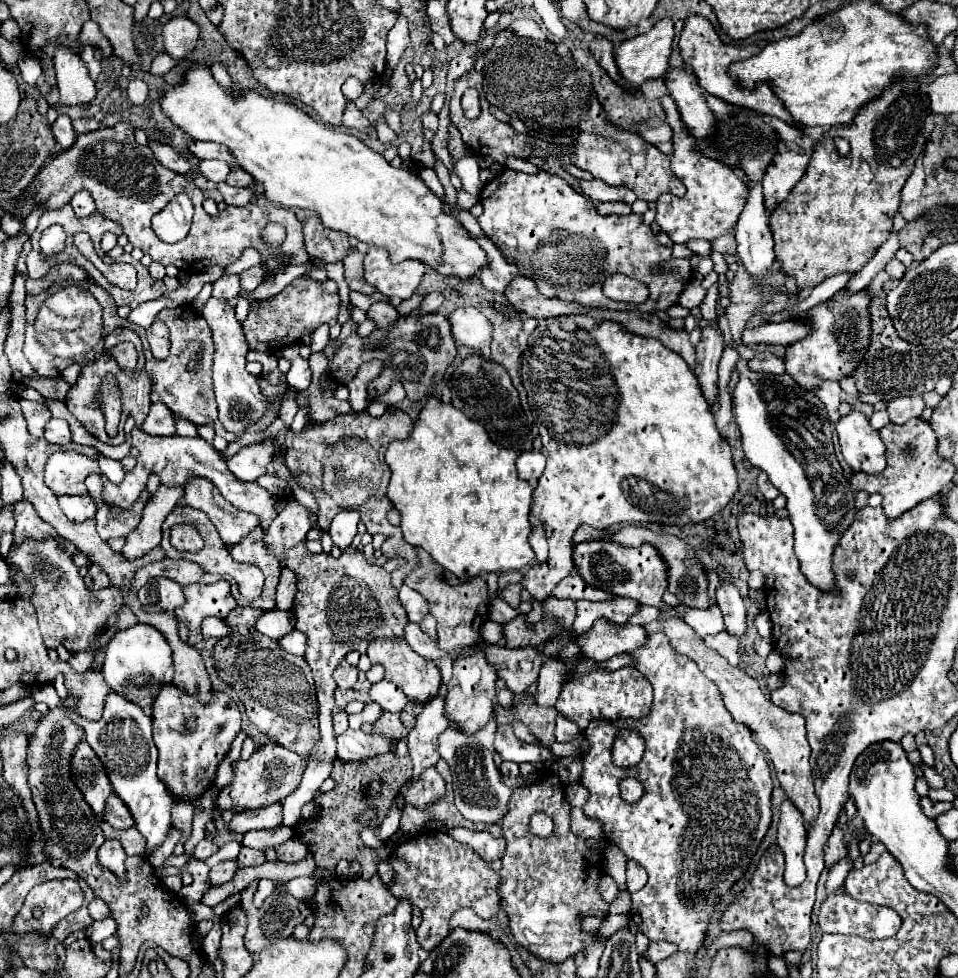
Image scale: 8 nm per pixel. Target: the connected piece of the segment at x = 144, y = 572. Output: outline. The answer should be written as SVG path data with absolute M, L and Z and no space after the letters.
M164 558L160 562L148 564L144 568L140 568L134 576L134 584L132 588L138 590L140 584L146 584L148 578L170 578L174 582L178 582L180 586L188 586L188 584L208 584L208 572L204 572L198 564L192 564L190 560L172 560L172 558Z

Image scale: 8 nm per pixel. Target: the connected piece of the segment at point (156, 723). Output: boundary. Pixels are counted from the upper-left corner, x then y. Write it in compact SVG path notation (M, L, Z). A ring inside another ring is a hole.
M162 684L158 696L154 698L154 704L152 704L152 728L154 728L154 744L160 752L158 778L166 784L166 788L170 790L174 800L192 802L192 800L200 798L208 790L208 786L214 784L218 764L228 754L232 740L240 732L240 710L238 710L236 702L226 692L212 690L210 702L202 704L194 694L184 692L176 684Z

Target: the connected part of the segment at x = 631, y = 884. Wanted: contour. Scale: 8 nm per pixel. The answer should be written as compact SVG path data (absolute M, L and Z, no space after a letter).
M628 860L626 864L626 888L628 892L638 892L642 886L645 886L648 880L646 870L642 870L642 866L634 860Z

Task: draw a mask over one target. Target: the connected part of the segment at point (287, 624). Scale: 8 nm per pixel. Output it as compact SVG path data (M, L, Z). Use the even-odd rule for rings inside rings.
M268 610L262 614L262 618L256 624L256 630L280 640L282 636L290 634L294 630L294 612L284 610Z

